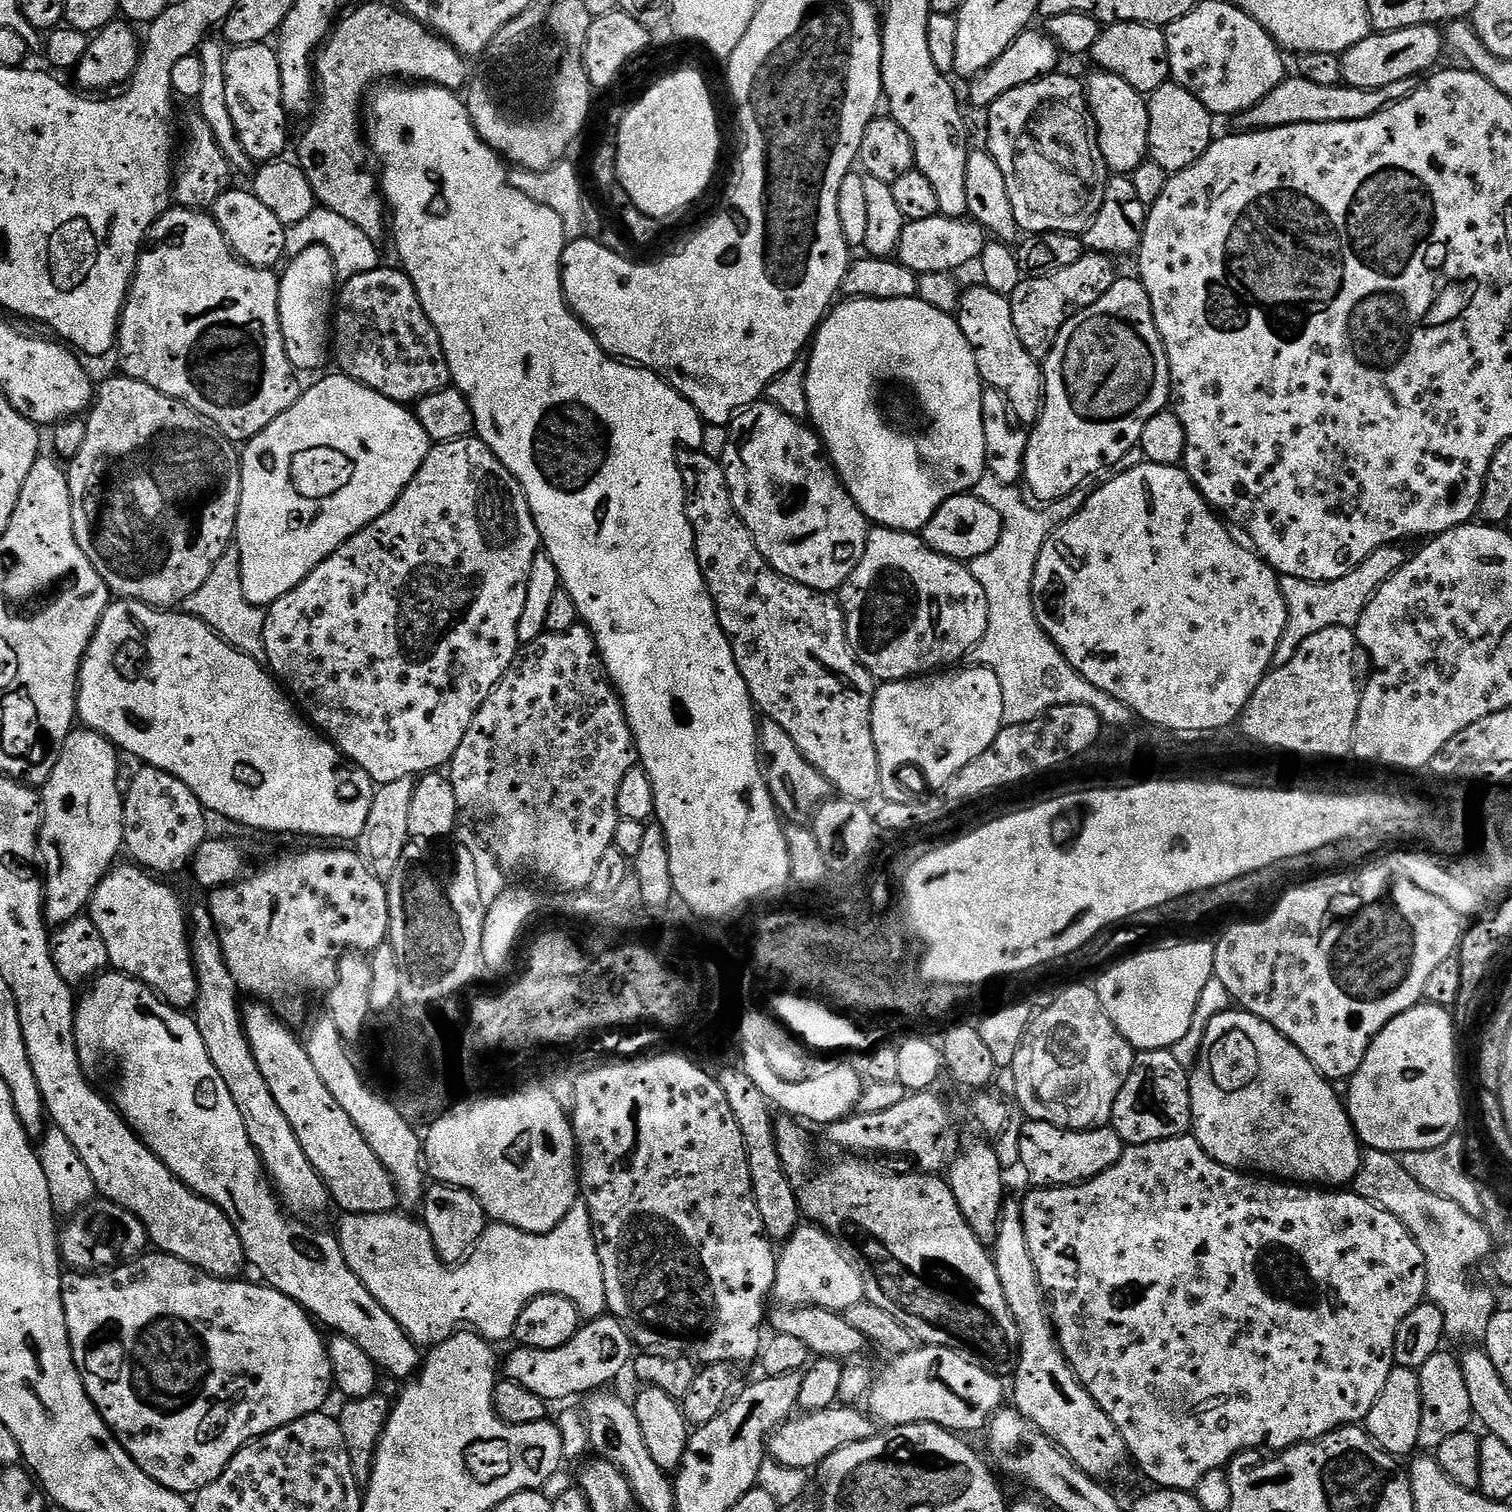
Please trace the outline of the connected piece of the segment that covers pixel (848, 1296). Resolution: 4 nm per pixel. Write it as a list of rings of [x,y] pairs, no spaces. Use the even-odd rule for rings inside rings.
[[[800,1226],[783,1241],[776,1261],[774,1296],[784,1306],[829,1308],[831,1312],[841,1314],[859,1300],[865,1299],[860,1271],[844,1249],[824,1229],[815,1226]]]

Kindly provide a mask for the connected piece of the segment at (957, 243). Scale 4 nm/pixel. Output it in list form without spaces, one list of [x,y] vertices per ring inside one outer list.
[[[939,215],[934,218],[907,221],[895,255],[898,257],[899,264],[917,274],[935,272],[956,274],[959,273],[959,268],[966,267],[971,260],[972,263],[979,261],[985,243],[986,233],[975,220]]]

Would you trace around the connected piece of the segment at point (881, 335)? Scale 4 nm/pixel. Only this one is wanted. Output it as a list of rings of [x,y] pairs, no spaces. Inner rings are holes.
[[[919,298],[894,301],[849,299],[843,303],[837,303],[829,311],[816,329],[816,335],[810,344],[812,356],[807,357],[806,376],[806,396],[810,402],[808,420],[824,441],[829,460],[864,517],[873,525],[882,528],[919,533],[930,522],[930,518],[934,518],[942,502],[946,502],[951,496],[971,493],[977,482],[986,475],[986,430],[982,426],[982,398],[986,385],[978,374],[974,350],[970,342],[966,342],[966,334],[962,334],[959,319],[955,315],[938,310]]]

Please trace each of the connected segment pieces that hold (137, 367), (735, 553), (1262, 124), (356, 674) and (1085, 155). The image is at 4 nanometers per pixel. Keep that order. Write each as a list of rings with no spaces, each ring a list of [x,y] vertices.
[[[169,207],[152,223],[148,232],[146,247],[141,251],[140,260],[136,263],[136,274],[128,287],[128,298],[124,301],[124,312],[120,316],[118,333],[118,353],[123,375],[132,380],[146,382],[146,386],[154,386],[162,394],[180,400],[187,408],[194,409],[204,417],[217,432],[233,442],[253,440],[274,418],[278,418],[302,395],[302,384],[294,377],[294,369],[287,357],[286,342],[283,341],[282,326],[279,324],[279,286],[281,277],[271,268],[255,268],[237,259],[227,238],[223,236],[214,216],[204,210],[194,208]]]
[[[680,450],[676,453],[676,461],[680,467],[682,482],[684,483],[686,515],[688,515],[692,533],[694,533],[698,566],[704,575],[708,592],[712,596],[722,630],[734,650],[734,658],[738,662],[738,670],[742,674],[742,678],[752,695],[752,703],[767,719],[778,722],[778,726],[782,726],[782,730],[786,730],[786,734],[790,734],[790,738],[794,738],[794,746],[798,746],[798,750],[802,750],[806,762],[810,762],[810,766],[817,768],[826,777],[829,785],[835,791],[836,788],[840,791],[837,793],[841,797],[861,802],[871,801],[871,796],[877,795],[880,792],[880,763],[878,762],[878,750],[874,744],[874,730],[872,729],[872,703],[876,697],[878,681],[876,677],[868,673],[866,666],[862,666],[862,662],[858,662],[858,658],[852,652],[852,647],[846,634],[846,622],[844,621],[844,609],[841,601],[835,595],[826,592],[816,592],[812,588],[802,586],[798,582],[778,574],[769,566],[766,558],[758,550],[750,530],[744,525],[742,518],[734,510],[734,502],[730,498],[730,486],[726,482],[723,463],[717,457],[715,460],[714,457],[707,456],[706,453],[707,451],[704,450]]]
[[[1299,74],[1294,78],[1285,78],[1277,88],[1255,104],[1250,110],[1235,117],[1237,129],[1254,132],[1262,128],[1281,128],[1295,124],[1321,124],[1322,122],[1362,122],[1362,118],[1370,118],[1397,100],[1403,100],[1414,89],[1412,80],[1394,82],[1385,88],[1350,88],[1347,84],[1338,86],[1318,86]]]
[[[475,435],[461,440],[433,443],[426,454],[426,462],[414,474],[403,494],[370,526],[350,537],[330,558],[326,558],[290,594],[278,598],[266,608],[264,645],[267,667],[277,681],[290,693],[291,699],[306,713],[307,719],[327,739],[339,748],[345,760],[356,764],[372,780],[373,785],[398,782],[398,778],[419,778],[451,765],[474,714],[500,685],[500,679],[510,670],[521,647],[518,638],[518,618],[526,607],[526,586],[530,582],[530,566],[536,553],[541,551],[540,531],[526,502],[522,486],[502,466],[502,462]]]
[[[1060,75],[1044,76],[1041,80],[1035,80],[1026,86],[1018,86],[1014,90],[1010,90],[1010,94],[1002,94],[1002,98],[998,98],[986,109],[986,116],[988,116],[988,144],[986,144],[986,151],[994,158],[994,162],[998,162],[999,168],[1002,169],[1002,174],[1006,174],[1006,191],[1010,194],[1010,206],[1014,206],[1016,227],[1021,233],[1043,234],[1045,232],[1057,232],[1058,234],[1080,236],[1088,231],[1089,226],[1092,225],[1094,218],[1098,214],[1098,210],[1102,210],[1102,202],[1106,198],[1106,186],[1110,179],[1110,173],[1106,162],[1102,158],[1102,150],[1098,142],[1098,130],[1088,105],[1088,94],[1085,85],[1081,81],[1079,84],[1072,76]]]

